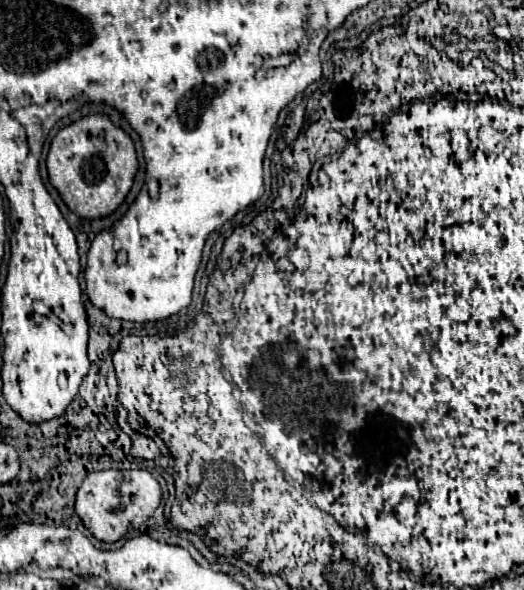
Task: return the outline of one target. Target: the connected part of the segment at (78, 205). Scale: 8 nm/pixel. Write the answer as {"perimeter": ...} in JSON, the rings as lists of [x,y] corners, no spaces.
{"perimeter":[[[88,115],[54,135],[46,167],[50,183],[72,213],[84,219],[100,219],[114,213],[126,199],[138,171],[138,159],[132,139],[120,127],[106,115]]]}

